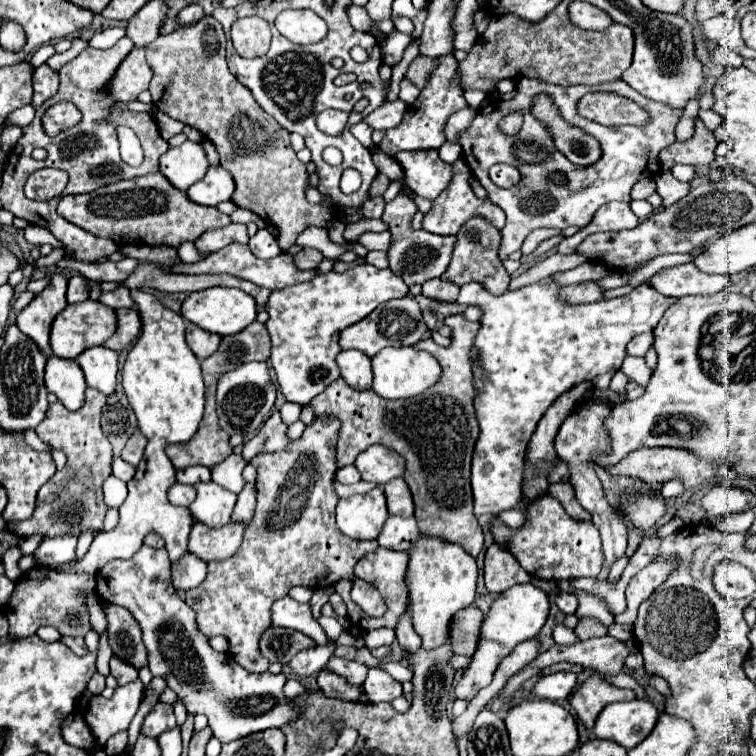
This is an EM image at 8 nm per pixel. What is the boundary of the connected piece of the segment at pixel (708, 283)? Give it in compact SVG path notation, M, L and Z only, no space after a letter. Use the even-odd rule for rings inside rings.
M683 264L661 270L649 284L663 296L681 298L687 294L717 294L729 284L729 278L723 274L705 274L695 264Z

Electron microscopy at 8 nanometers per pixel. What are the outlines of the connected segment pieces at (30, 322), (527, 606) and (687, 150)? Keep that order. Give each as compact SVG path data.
M61 274L51 276L51 284L41 294L37 294L37 298L17 316L19 330L27 334L41 348L45 358L53 356L49 346L49 328L57 312L61 312L67 306L65 290L67 290L67 278Z
M521 584L505 590L493 604L491 610L483 622L481 628L481 638L479 638L479 648L473 656L473 662L465 668L461 680L455 686L455 698L471 700L475 694L491 684L491 678L499 666L499 662L519 644L529 638L535 638L539 630L543 628L545 620L549 616L549 596L541 590L535 588L533 584Z
M695 120L695 134L687 142L675 142L665 152L659 154L661 168L669 170L675 164L693 164L693 166L709 166L715 162L715 146L717 138L709 132L703 122Z

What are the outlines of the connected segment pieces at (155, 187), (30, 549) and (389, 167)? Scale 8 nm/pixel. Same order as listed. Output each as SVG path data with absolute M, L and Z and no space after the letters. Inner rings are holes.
M147 174L141 178L133 178L133 180L121 180L115 184L109 184L105 188L97 188L89 194L77 194L77 196L63 196L59 202L57 212L69 220L71 224L91 232L93 236L99 238L111 238L115 244L149 244L149 246L157 246L157 244L169 244L169 246L179 246L181 242L189 240L193 242L201 232L209 230L209 228L219 228L219 226L227 226L231 224L231 218L223 212L219 212L217 208L211 206L199 206L193 204L183 190L173 188L173 184L169 184L169 180L165 180L163 174Z
M29 536L29 538L19 540L19 548L21 548L21 552L31 556L31 554L37 550L37 544L39 544L43 538L45 538L45 536Z
M373 148L371 152L373 152L373 162L381 174L385 174L389 180L403 180L401 166L389 154L381 152L379 148Z

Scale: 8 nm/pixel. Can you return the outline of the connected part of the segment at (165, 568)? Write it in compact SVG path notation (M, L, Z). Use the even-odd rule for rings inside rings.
M143 546L129 560L111 560L97 574L97 594L107 604L127 608L141 624L143 642L149 652L149 670L165 678L167 686L177 692L187 714L205 714L209 728L219 742L231 742L253 732L279 728L297 718L291 702L283 694L283 674L249 674L225 652L215 652L209 640L199 632L195 612L177 596L171 578L171 562L165 548L153 550Z

